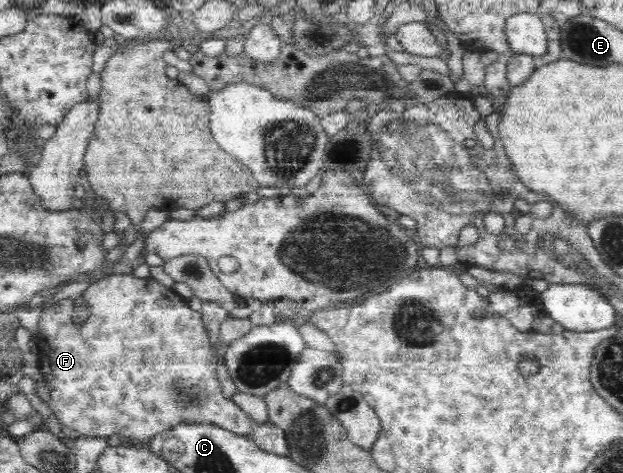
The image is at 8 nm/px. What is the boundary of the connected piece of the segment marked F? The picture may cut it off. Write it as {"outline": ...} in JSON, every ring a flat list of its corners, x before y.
{"outline":[[109,275,105,279,92,282,89,287,82,293,83,299,86,301,89,317,83,324,75,324,72,321,74,313,76,298,62,299,55,303,49,309,43,311,40,321,38,323,38,330,35,336,38,349,37,355,38,365,44,377,45,383,49,388,49,407,59,419,62,425,71,427,73,431,79,431,81,435,89,438,101,437,108,438,111,435,118,433,125,437,125,443,128,445,144,446,144,443,151,442,155,435,163,434,163,431,170,431,173,427,179,426,181,423,202,423,202,425,211,425,232,431,237,435,247,435,255,423,253,419,247,416,246,412,242,410,232,398,227,398,221,391,220,380,218,379,216,368,219,350,213,348,213,342,209,340,207,328,201,319,202,314,197,311,192,311,188,307,188,301,168,288,165,285,157,282,155,278,149,276,148,278,138,278,131,275]]}

